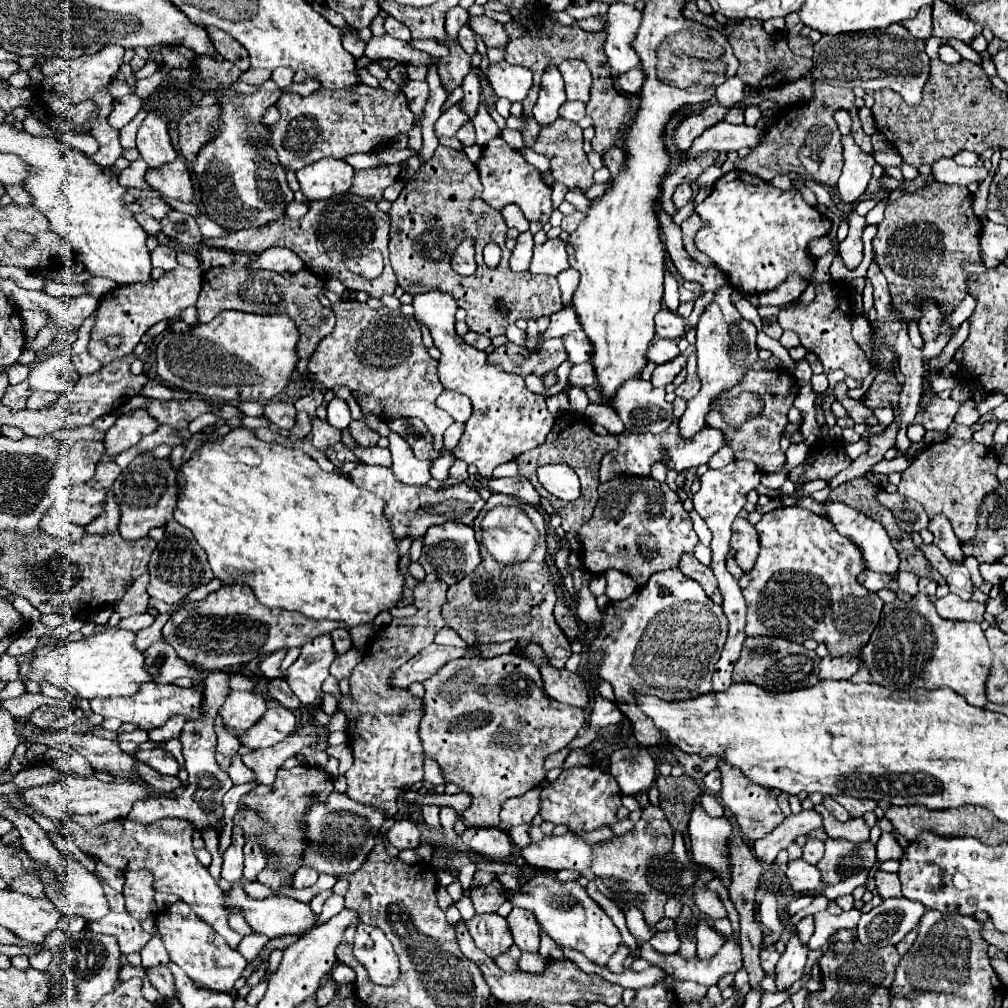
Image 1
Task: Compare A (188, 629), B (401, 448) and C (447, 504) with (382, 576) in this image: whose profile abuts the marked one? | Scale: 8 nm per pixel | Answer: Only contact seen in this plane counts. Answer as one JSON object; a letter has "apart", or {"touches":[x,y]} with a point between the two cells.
{"A":{"touches":[284,608]},"B":"apart","C":{"touches":[383,503]}}

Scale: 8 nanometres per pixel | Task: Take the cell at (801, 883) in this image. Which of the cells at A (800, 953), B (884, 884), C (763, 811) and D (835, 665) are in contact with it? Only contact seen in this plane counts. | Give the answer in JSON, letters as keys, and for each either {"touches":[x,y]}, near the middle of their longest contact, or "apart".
{"A":"apart","B":"apart","C":"apart","D":"apart"}

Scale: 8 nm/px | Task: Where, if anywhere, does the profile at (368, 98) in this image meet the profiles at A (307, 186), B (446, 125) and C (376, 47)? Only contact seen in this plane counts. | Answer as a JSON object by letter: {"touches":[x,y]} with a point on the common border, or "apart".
{"A":{"touches":[318,160]},"B":"apart","C":"apart"}

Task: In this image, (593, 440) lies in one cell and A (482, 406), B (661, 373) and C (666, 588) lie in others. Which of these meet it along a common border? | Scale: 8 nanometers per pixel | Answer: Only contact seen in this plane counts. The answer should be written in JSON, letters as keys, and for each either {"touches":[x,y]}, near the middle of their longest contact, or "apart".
{"A":{"touches":[541,444]},"B":"apart","C":"apart"}

